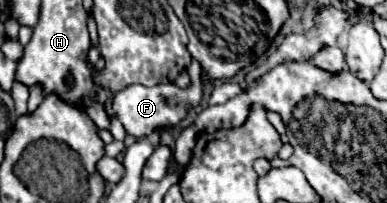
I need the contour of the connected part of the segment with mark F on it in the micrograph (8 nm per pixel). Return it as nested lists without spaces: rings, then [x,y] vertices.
[[[190,78],[188,88],[178,88],[176,84],[156,84],[150,88],[142,84],[132,84],[122,92],[114,94],[114,112],[130,136],[144,138],[154,130],[170,130],[178,126],[186,118],[188,110],[196,108],[200,102],[202,82],[198,78]]]

